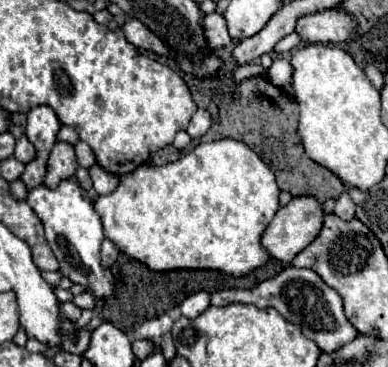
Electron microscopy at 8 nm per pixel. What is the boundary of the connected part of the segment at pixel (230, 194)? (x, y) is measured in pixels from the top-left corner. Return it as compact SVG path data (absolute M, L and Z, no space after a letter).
M218 139L200 143L190 153L164 165L140 165L132 173L120 177L118 187L110 195L98 197L96 213L108 237L128 257L148 265L154 271L170 269L216 269L228 275L246 275L270 257L260 245L260 235L278 211L280 189L268 165L242 141Z

